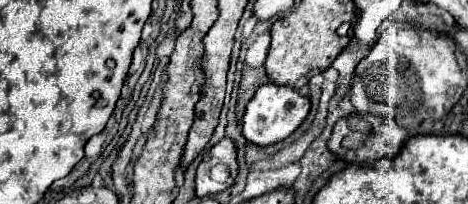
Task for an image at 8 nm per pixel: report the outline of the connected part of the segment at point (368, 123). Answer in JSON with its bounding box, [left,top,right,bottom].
[327,114,407,164]

